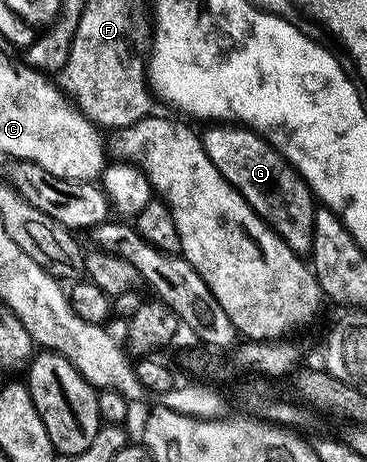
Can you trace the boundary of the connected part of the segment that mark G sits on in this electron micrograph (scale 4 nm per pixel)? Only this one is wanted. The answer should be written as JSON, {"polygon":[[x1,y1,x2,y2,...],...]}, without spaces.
{"polygon":[[209,125,206,127,209,128,207,128,205,132,202,130,199,136,201,138,203,149,207,153,207,157,211,157,211,165,215,165,215,169,219,169,219,173,223,173,223,177,226,181,231,184,232,187,243,196,243,198,245,198,247,205,251,205,253,212,256,213,256,215,260,217,261,220,263,220,266,225,268,225,268,227,291,248,291,250,298,253,312,252,313,234,315,233,315,213,317,212,317,207,315,206,315,196,313,192,310,191,309,186,305,184,304,177,302,177,300,173,298,173,297,170,295,170,293,166,291,166,291,164,289,164,288,161,286,161,286,159,284,159,283,156,267,142,267,140,265,140,264,137,257,134,256,131,244,125]]}

